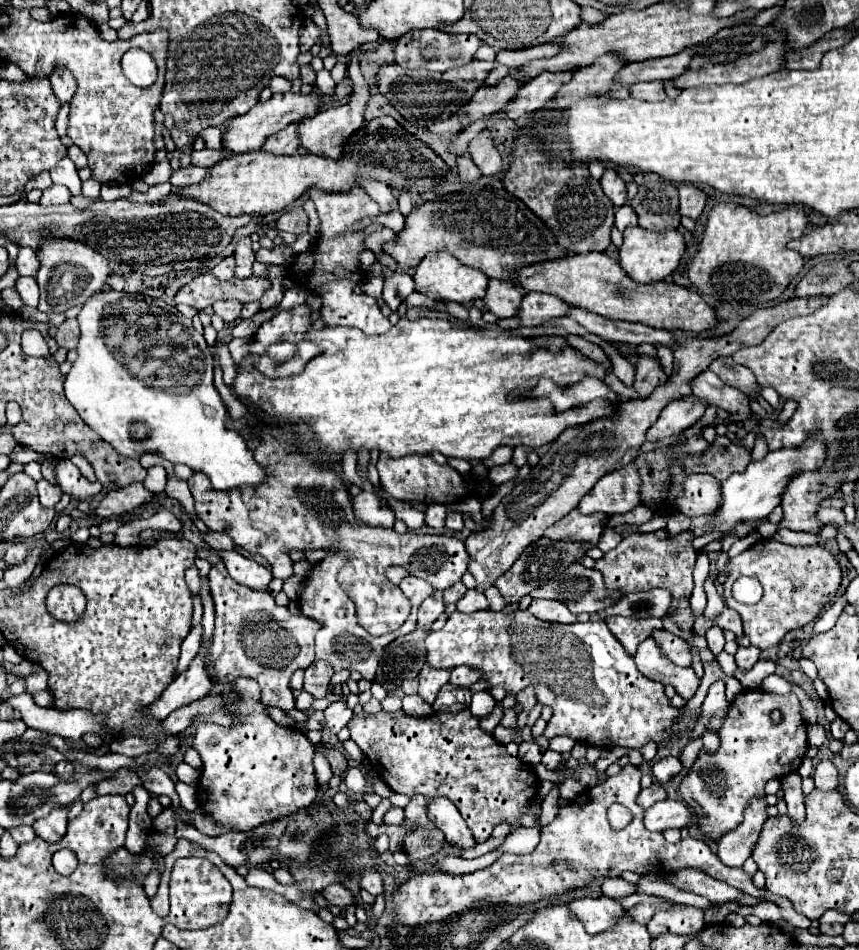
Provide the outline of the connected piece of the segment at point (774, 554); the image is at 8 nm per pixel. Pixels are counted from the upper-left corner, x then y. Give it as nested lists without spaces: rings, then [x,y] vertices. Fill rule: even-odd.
[[[761,539],[741,555],[733,557],[731,563],[731,575],[725,581],[725,601],[729,607],[739,611],[743,619],[743,631],[747,639],[751,641],[753,647],[759,649],[769,649],[777,645],[789,631],[799,629],[813,621],[821,609],[833,601],[837,595],[837,589],[841,585],[842,571],[837,563],[837,559],[823,547],[819,545],[809,545],[809,547],[793,547],[785,545],[779,541],[769,541]],[[741,577],[755,577],[763,585],[763,597],[755,605],[743,605],[737,603],[731,595],[733,583]]]

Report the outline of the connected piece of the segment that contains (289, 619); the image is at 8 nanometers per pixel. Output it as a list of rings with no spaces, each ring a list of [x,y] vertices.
[[[217,561],[209,573],[209,587],[215,601],[215,633],[211,643],[211,659],[215,663],[215,681],[231,683],[237,677],[255,679],[261,687],[261,701],[283,711],[295,709],[289,679],[297,669],[307,669],[315,661],[315,633],[319,623],[293,615],[287,607],[275,605],[267,591],[249,589],[227,573],[223,561]]]

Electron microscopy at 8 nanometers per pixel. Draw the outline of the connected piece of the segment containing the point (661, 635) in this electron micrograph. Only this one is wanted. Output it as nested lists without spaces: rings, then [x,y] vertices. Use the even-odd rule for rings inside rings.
[[[665,629],[653,631],[653,639],[657,639],[657,643],[661,643],[663,655],[667,655],[673,663],[677,663],[681,667],[691,667],[693,665],[693,655],[687,649],[689,645],[683,639],[675,637],[673,633],[669,633]]]

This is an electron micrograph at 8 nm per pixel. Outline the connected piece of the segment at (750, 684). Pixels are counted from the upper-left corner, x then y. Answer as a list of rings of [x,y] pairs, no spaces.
[[[761,659],[753,669],[745,671],[745,681],[747,681],[747,683],[741,683],[741,685],[743,685],[745,689],[757,689],[757,687],[761,687],[761,681],[763,681],[765,677],[773,675],[773,673],[775,673],[775,663]]]

